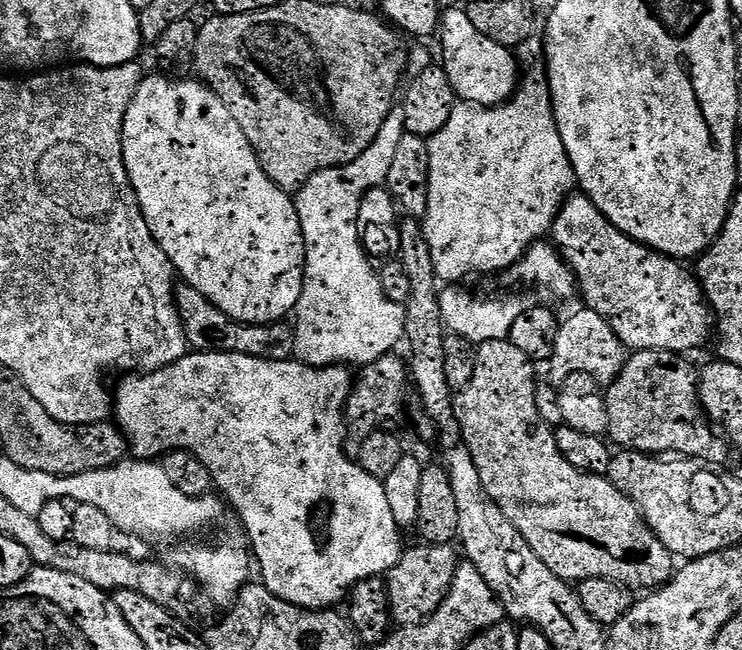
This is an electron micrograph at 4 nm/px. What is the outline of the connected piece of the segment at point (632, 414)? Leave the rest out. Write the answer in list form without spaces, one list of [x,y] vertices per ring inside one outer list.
[[[632,352],[629,357],[629,360],[627,357],[621,363],[615,373],[608,393],[603,393],[602,396],[608,423],[607,439],[617,449],[644,452],[647,456],[664,458],[669,454],[679,454],[684,458],[699,458],[712,466],[722,463],[725,445],[722,443],[721,437],[711,427],[708,429],[700,425],[702,412],[698,407],[698,376],[694,368],[692,372],[691,366],[684,361],[687,359],[681,358],[675,352]]]

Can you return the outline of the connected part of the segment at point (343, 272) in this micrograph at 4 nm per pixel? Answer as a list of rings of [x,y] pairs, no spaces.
[[[394,108],[374,142],[354,162],[341,168],[323,168],[295,193],[300,235],[304,237],[304,285],[292,328],[292,356],[299,363],[311,368],[363,366],[401,347],[404,305],[368,292],[368,260],[356,232],[356,219],[364,194],[385,183],[388,159],[399,155],[405,134],[402,112]]]

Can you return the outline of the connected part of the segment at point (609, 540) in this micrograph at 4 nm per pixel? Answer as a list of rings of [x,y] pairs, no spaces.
[[[507,339],[488,341],[485,344],[481,344],[475,349],[475,353],[474,378],[470,378],[470,386],[466,386],[466,390],[455,393],[454,396],[456,417],[460,423],[462,438],[466,442],[466,446],[470,452],[470,458],[474,462],[474,466],[478,468],[478,478],[482,478],[482,486],[486,490],[486,494],[498,506],[498,510],[502,510],[502,514],[512,523],[514,530],[518,530],[518,534],[520,534],[530,546],[532,553],[534,553],[559,580],[579,582],[581,580],[600,578],[618,584],[625,590],[633,590],[632,588],[655,590],[664,587],[674,575],[674,567],[672,568],[674,557],[672,553],[666,550],[666,546],[662,546],[662,542],[658,542],[658,538],[652,533],[650,526],[644,521],[644,517],[641,516],[640,511],[636,509],[636,503],[634,503],[629,496],[619,492],[603,475],[574,470],[574,466],[570,466],[570,462],[566,462],[566,458],[562,458],[562,454],[556,445],[555,431],[553,431],[549,425],[545,424],[538,412],[538,406],[536,405],[536,399],[538,397],[536,376],[532,373],[532,368],[534,368],[533,361],[529,360],[528,356],[518,350],[518,346],[514,346]]]

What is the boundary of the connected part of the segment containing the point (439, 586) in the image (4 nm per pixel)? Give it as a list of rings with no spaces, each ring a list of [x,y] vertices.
[[[430,544],[412,548],[403,553],[400,561],[386,573],[386,607],[393,621],[397,620],[400,628],[413,628],[416,624],[423,624],[429,616],[436,612],[436,608],[444,600],[448,593],[448,587],[452,584],[452,578],[457,571],[457,549],[452,544]]]

